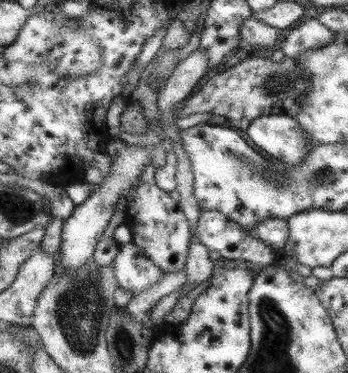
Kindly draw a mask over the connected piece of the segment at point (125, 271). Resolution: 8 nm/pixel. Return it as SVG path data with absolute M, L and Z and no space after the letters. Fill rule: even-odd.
M132 242L118 245L118 248L116 256L111 262L113 275L118 287L124 288L124 290L130 290L131 296L136 296L136 294L140 294L139 292L142 292L147 286L158 282L162 274L160 268L154 266L148 260L148 257L144 256L144 252L140 248L136 247Z

